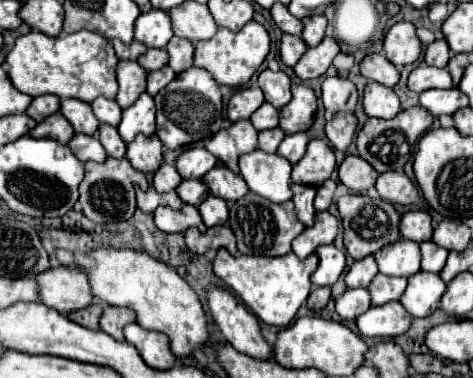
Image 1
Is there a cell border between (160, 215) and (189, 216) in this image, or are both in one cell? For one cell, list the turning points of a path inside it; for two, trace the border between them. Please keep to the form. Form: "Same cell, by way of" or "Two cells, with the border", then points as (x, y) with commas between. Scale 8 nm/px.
Same cell, by way of (175, 223)

